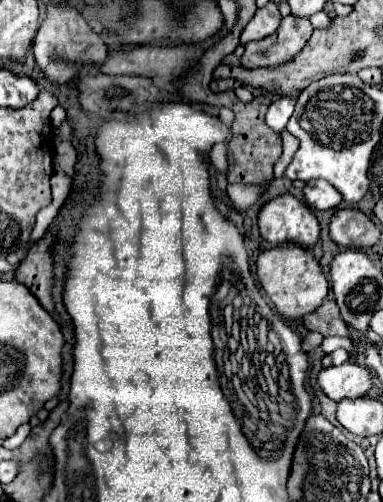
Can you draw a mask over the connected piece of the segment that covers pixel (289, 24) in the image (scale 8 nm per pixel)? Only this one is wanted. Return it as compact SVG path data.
M285 17L283 25L269 37L261 41L253 41L244 45L245 53L239 59L243 67L257 69L257 67L275 67L281 65L283 59L291 59L303 51L307 41L313 35L313 27L307 19L299 17Z

